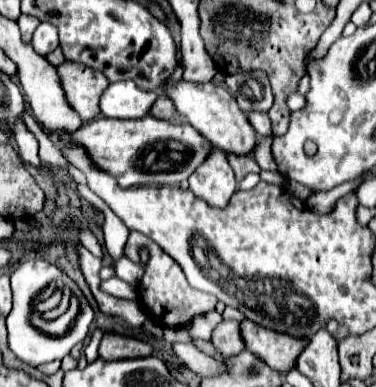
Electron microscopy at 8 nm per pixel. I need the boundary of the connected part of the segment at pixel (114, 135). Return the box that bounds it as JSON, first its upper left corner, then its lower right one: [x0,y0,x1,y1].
[65,115,211,187]

